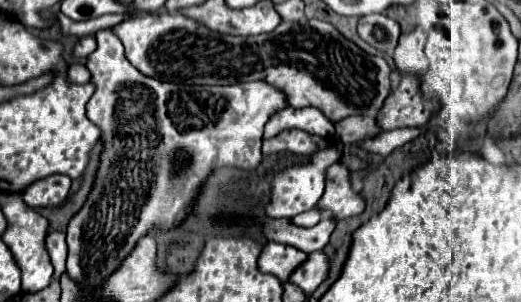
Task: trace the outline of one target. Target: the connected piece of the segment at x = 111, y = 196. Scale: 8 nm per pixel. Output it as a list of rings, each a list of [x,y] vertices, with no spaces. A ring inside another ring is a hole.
[[[102,30],[96,34],[98,48],[88,58],[88,70],[92,72],[92,82],[96,84],[96,94],[88,102],[88,118],[100,126],[104,138],[102,164],[98,170],[96,184],[84,204],[84,208],[70,220],[66,244],[68,258],[66,270],[70,278],[82,282],[84,286],[96,286],[104,274],[110,274],[130,248],[136,246],[138,238],[146,236],[152,228],[160,226],[170,230],[180,224],[192,206],[194,194],[206,180],[210,170],[220,166],[236,168],[256,168],[262,160],[260,146],[264,124],[280,110],[288,106],[286,94],[260,80],[260,82],[240,82],[232,86],[186,86],[170,84],[138,72],[124,56],[124,46],[112,30]],[[176,150],[190,154],[190,164],[174,170],[172,156]]]

